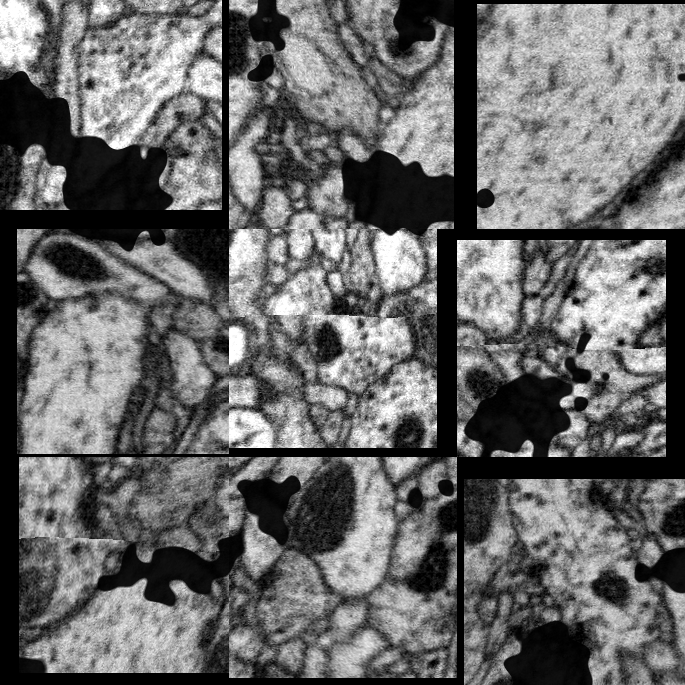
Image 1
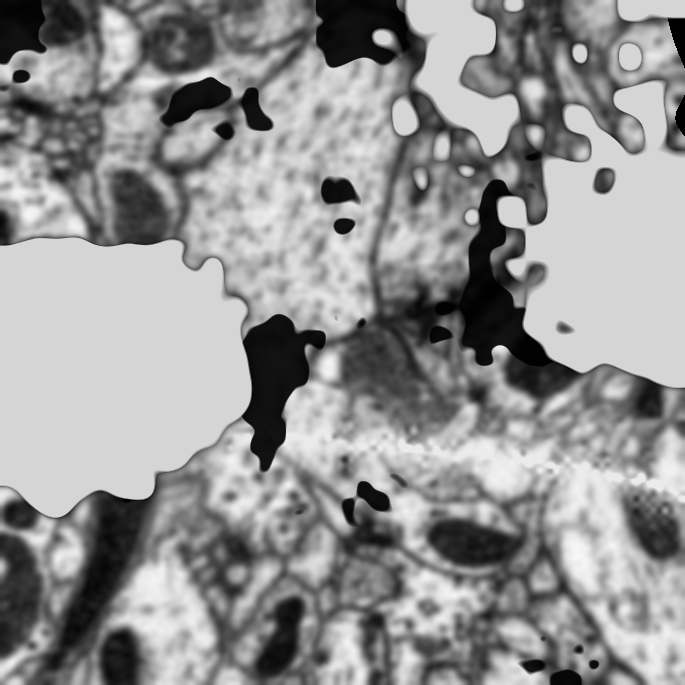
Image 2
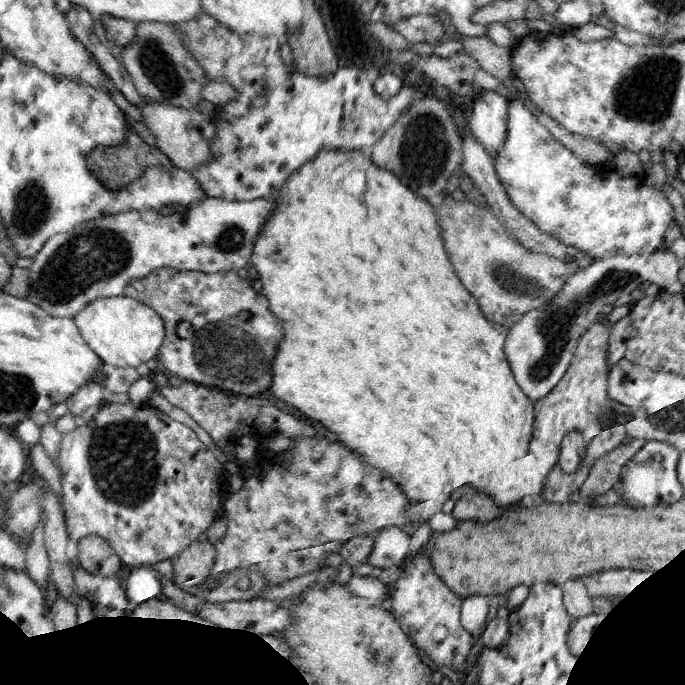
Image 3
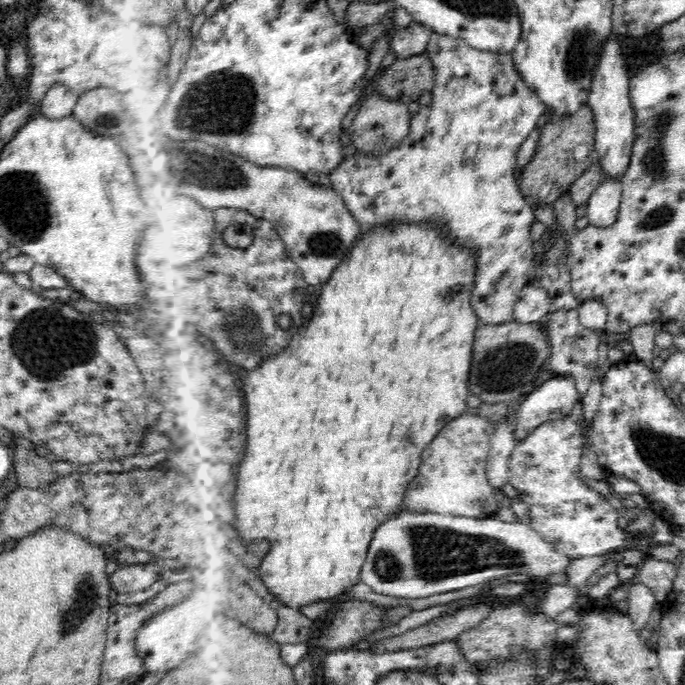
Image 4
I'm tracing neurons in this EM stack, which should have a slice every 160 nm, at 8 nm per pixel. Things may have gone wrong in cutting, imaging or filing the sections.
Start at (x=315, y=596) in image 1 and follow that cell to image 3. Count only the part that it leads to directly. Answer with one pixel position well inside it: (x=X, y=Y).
(x=112, y=167)

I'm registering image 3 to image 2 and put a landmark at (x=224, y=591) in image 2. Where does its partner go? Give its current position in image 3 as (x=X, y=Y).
(x=249, y=72)

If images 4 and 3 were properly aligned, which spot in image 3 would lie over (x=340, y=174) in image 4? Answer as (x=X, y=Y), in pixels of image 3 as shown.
(x=177, y=183)

